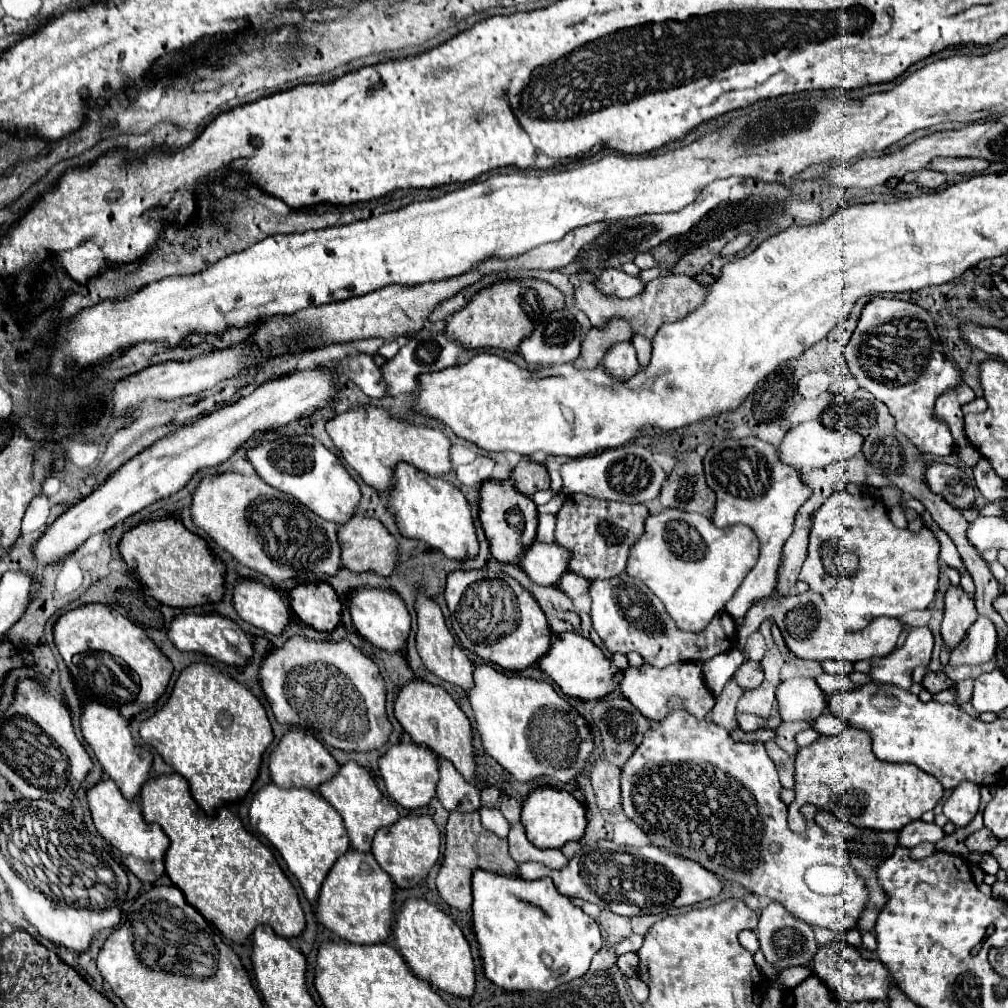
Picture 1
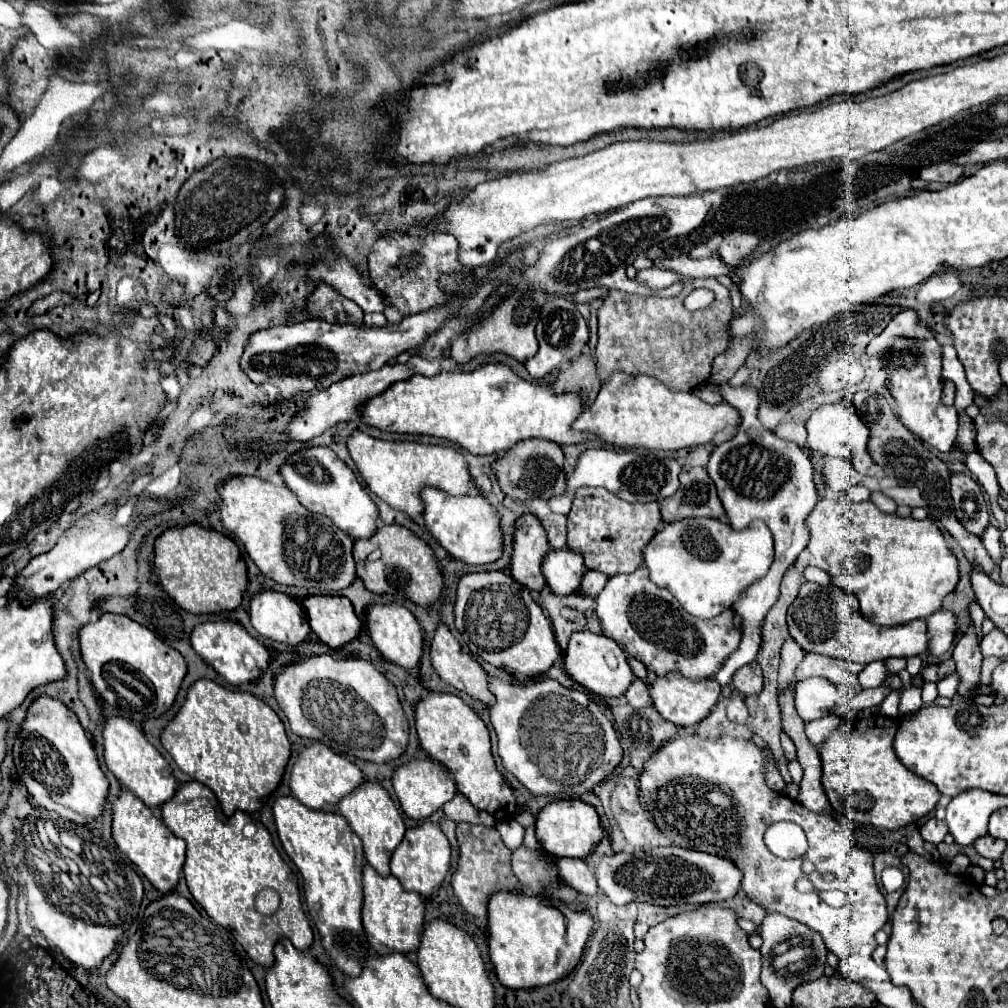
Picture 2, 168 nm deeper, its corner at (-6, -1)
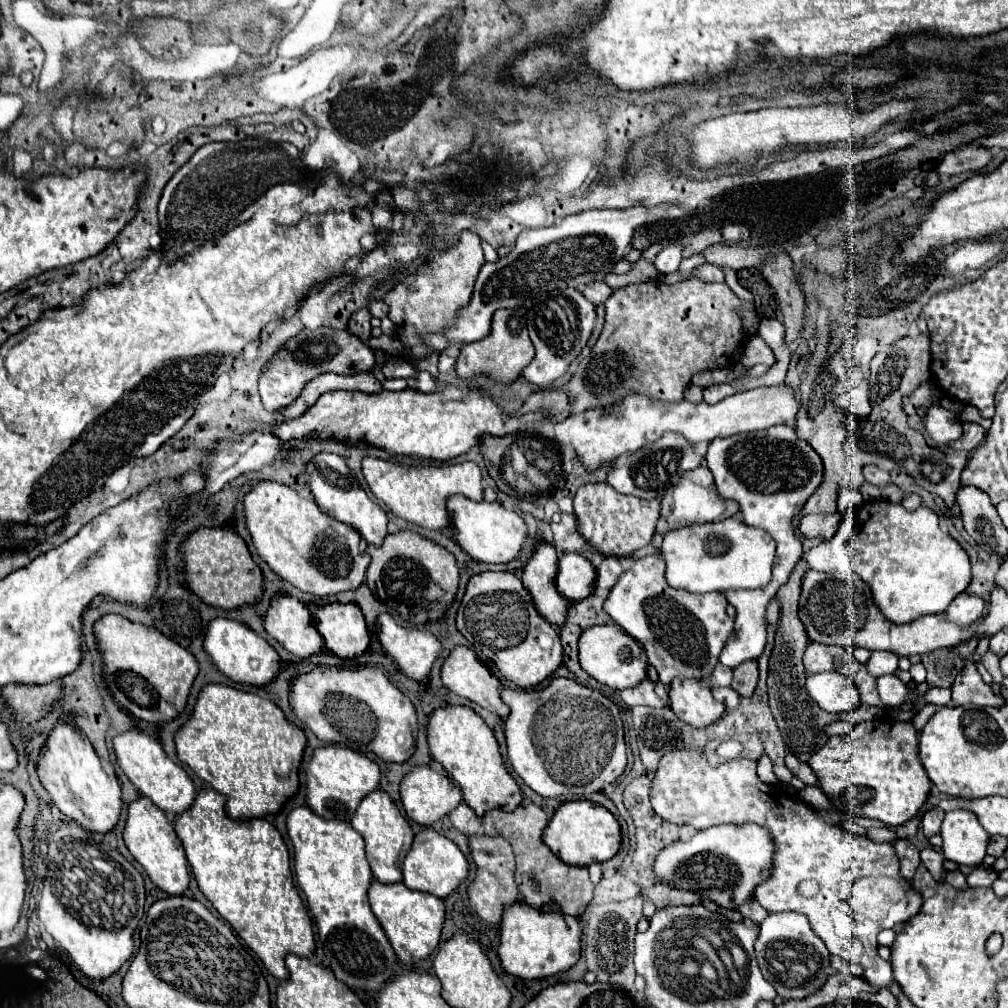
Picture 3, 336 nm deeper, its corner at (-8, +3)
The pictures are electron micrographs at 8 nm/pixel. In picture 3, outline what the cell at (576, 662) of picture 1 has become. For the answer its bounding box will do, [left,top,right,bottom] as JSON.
[578,624,648,690]

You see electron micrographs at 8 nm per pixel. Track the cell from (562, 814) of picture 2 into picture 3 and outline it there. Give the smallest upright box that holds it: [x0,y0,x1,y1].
[542,800,622,866]

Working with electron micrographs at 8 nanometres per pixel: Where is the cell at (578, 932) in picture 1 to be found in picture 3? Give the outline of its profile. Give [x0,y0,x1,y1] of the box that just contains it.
[498,902,582,980]

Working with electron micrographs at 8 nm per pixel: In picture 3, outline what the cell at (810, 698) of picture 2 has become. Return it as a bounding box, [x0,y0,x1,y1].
[806,672,860,712]

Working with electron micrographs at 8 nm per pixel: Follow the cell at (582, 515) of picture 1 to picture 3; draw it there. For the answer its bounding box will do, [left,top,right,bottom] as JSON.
[574,484,660,558]

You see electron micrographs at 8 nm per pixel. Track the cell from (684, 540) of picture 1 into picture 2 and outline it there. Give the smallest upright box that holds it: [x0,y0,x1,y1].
[644,518,772,618]

